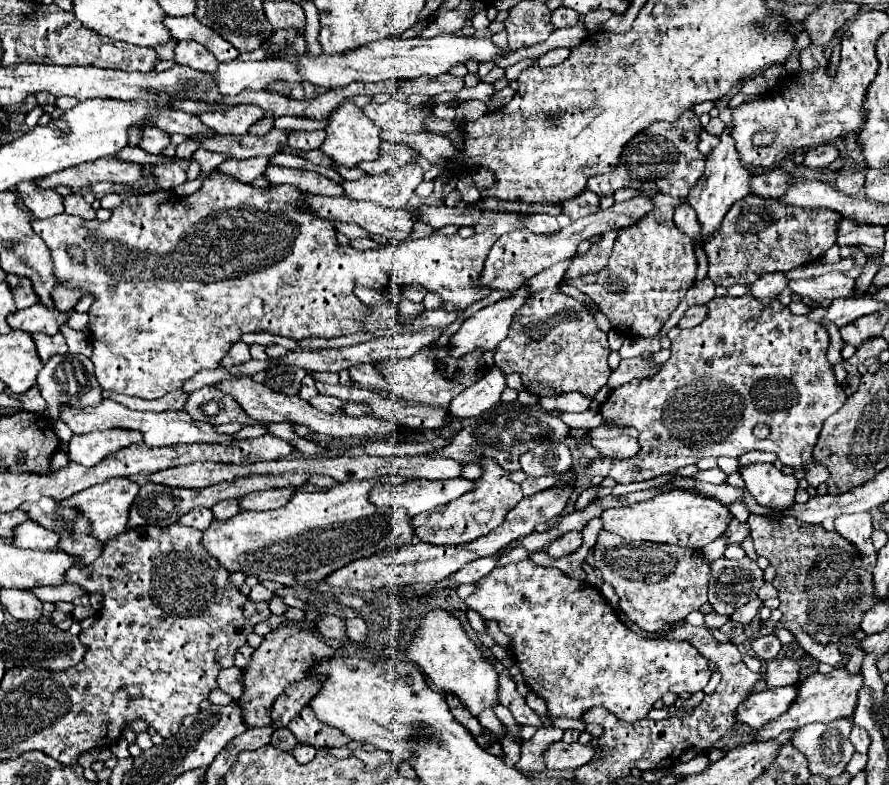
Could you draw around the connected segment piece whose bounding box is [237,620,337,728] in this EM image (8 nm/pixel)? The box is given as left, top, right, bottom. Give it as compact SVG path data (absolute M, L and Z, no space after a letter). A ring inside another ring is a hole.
M285 620L279 628L271 630L263 638L261 646L253 652L249 666L243 670L243 676L241 676L243 694L239 696L237 704L243 712L243 716L241 716L243 724L247 728L269 726L271 724L271 710L273 710L277 696L281 696L289 684L303 680L309 672L309 666L313 666L313 662L333 658L335 652L337 650L333 646L325 644L321 638L317 638L313 634L313 630L301 628L291 620Z

